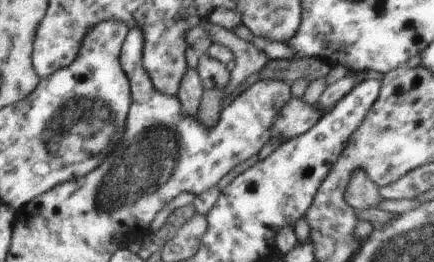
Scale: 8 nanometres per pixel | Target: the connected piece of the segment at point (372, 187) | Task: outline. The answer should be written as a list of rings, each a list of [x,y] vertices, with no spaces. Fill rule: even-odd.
[[[362,170],[352,171],[342,199],[356,209],[374,209],[382,201],[379,186],[370,181]]]

